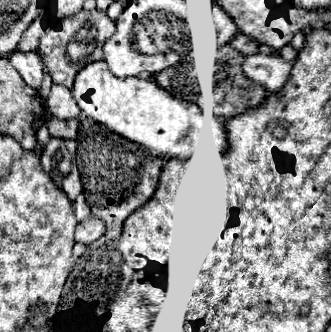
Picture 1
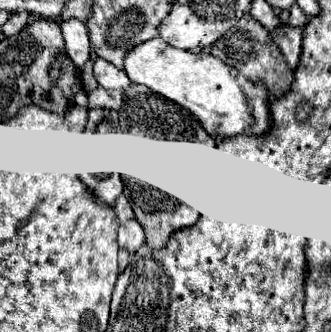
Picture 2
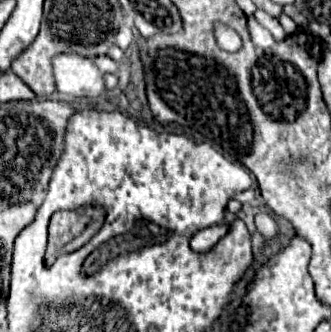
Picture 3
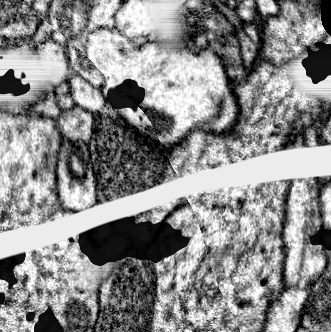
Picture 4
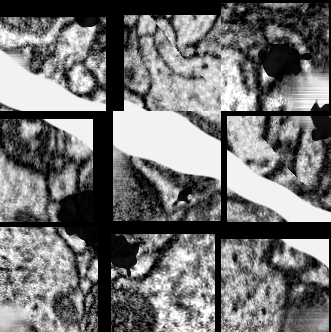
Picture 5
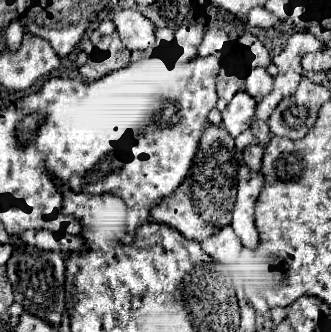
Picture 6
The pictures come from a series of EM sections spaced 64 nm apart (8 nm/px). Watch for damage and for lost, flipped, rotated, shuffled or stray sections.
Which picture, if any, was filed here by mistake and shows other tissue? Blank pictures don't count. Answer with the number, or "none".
3

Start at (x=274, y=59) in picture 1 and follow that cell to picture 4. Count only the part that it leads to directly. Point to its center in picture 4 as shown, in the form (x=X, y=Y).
(x=249, y=38)

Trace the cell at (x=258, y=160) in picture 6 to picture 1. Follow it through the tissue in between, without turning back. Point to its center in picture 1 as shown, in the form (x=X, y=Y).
(x=60, y=128)

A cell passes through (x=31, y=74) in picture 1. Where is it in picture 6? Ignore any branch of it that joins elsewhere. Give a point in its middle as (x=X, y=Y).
(x=258, y=84)

